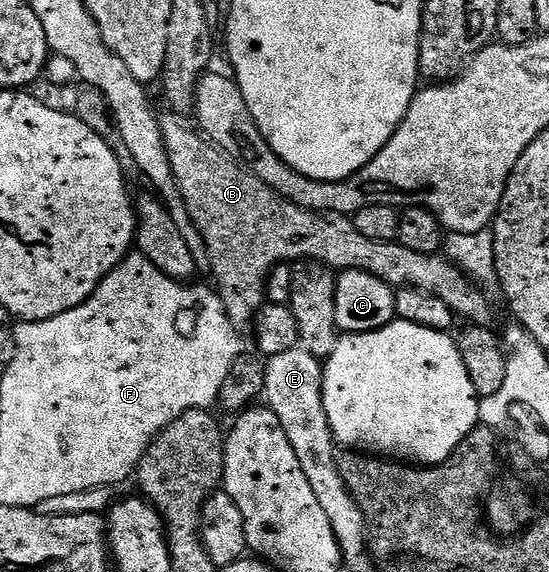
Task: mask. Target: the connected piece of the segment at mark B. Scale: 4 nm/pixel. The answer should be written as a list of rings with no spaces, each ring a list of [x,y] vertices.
[[[173,110],[163,111],[160,116],[162,137],[168,154],[168,162],[182,191],[190,221],[200,230],[206,243],[206,253],[210,259],[209,271],[214,272],[213,283],[216,285],[218,296],[224,302],[224,310],[234,327],[242,330],[245,324],[255,323],[259,308],[267,299],[266,279],[278,264],[287,262],[321,262],[327,268],[349,270],[355,268],[368,272],[391,286],[403,288],[418,288],[443,300],[454,311],[455,317],[462,316],[474,326],[486,326],[491,322],[494,312],[490,309],[490,300],[461,268],[450,263],[445,255],[435,254],[425,256],[416,254],[416,250],[408,250],[397,242],[385,244],[372,242],[372,238],[364,238],[360,230],[356,230],[350,216],[327,214],[325,212],[310,212],[284,198],[272,186],[260,182],[260,178],[252,175],[247,168],[242,167],[232,156],[227,156],[217,144],[211,142],[201,131],[195,130],[185,115]]]

